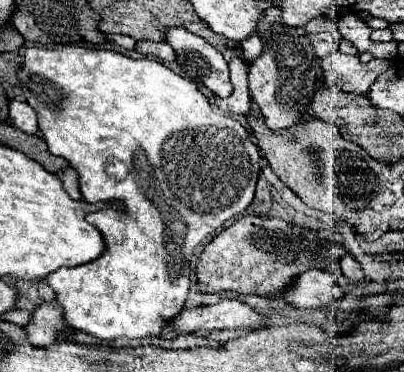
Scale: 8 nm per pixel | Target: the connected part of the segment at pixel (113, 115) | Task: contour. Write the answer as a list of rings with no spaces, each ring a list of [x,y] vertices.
[[[67,45],[67,47],[55,47],[55,49],[47,49],[47,47],[29,47],[25,51],[25,63],[19,67],[19,83],[23,89],[23,95],[27,99],[27,103],[35,109],[37,117],[39,117],[39,129],[43,133],[43,139],[49,147],[49,151],[57,157],[65,157],[71,167],[77,171],[79,175],[79,189],[81,195],[87,203],[123,203],[123,209],[115,209],[115,207],[103,207],[91,215],[87,215],[87,221],[93,223],[103,239],[105,239],[105,251],[93,259],[91,263],[85,265],[77,265],[77,267],[63,267],[57,269],[55,273],[51,273],[47,277],[47,283],[53,287],[53,291],[57,293],[57,301],[59,305],[65,309],[65,317],[67,323],[73,325],[79,331],[85,331],[93,337],[101,337],[101,339],[117,339],[117,337],[129,337],[129,339],[139,339],[139,337],[147,337],[149,333],[161,333],[165,329],[165,325],[169,323],[169,319],[179,313],[183,309],[185,297],[189,293],[189,259],[193,255],[193,247],[197,247],[211,231],[219,229],[227,219],[243,213],[249,203],[253,201],[253,193],[255,193],[255,185],[257,185],[257,177],[259,177],[259,147],[251,141],[247,129],[227,117],[227,115],[219,115],[211,109],[207,97],[197,89],[197,85],[193,81],[187,81],[183,77],[179,77],[177,73],[173,73],[171,69],[167,69],[163,63],[155,61],[155,59],[133,59],[133,57],[125,57],[117,51],[105,51],[105,49],[87,49],[87,47],[75,47],[75,45]]]

